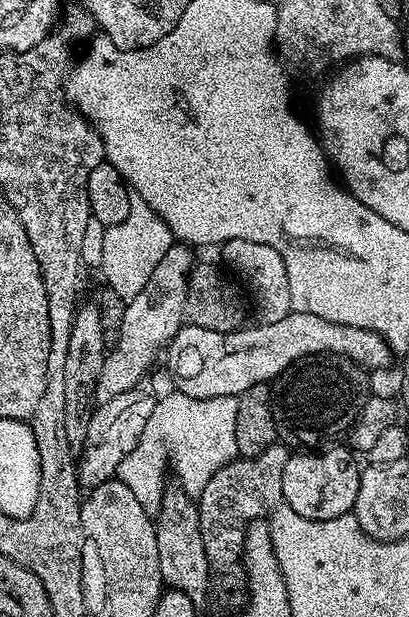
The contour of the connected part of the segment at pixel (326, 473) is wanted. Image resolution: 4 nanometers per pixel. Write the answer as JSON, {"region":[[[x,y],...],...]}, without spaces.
{"region":[[[348,447],[345,448],[329,448],[326,452],[301,450],[298,456],[297,453],[290,455],[287,466],[283,466],[281,498],[284,507],[312,520],[334,520],[350,515],[359,494],[362,469],[357,468],[353,461],[354,453]]]}

